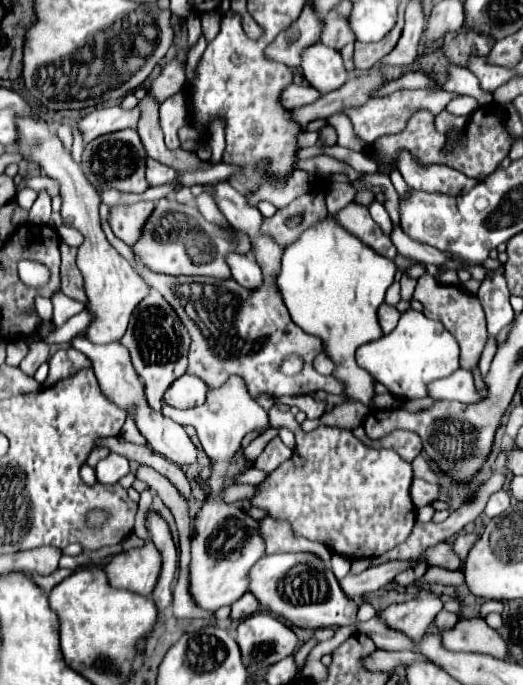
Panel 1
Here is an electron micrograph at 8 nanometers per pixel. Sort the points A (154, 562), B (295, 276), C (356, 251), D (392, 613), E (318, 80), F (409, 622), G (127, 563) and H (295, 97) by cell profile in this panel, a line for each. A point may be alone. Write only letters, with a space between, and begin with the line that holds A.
A G
B C
D F
E
H

